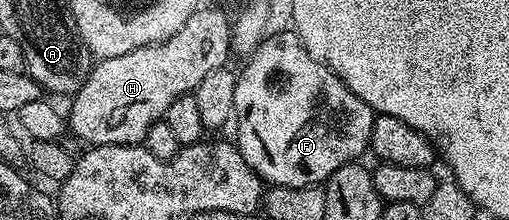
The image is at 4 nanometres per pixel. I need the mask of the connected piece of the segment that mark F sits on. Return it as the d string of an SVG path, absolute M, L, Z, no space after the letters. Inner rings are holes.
M287 31L263 40L237 74L236 99L233 120L238 121L238 150L244 155L248 167L252 167L263 182L271 186L308 187L322 185L332 171L357 162L358 157L370 148L374 109L364 103L326 65L320 64L302 46L297 33Z

